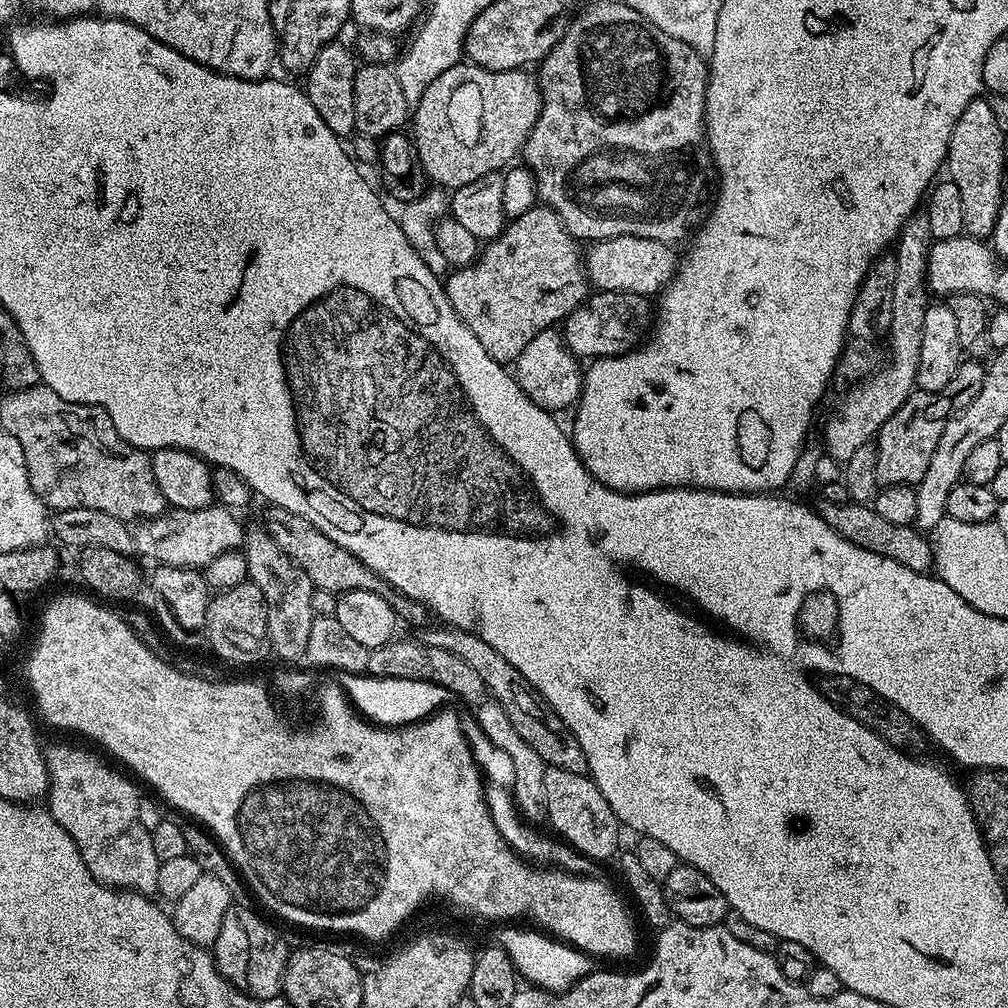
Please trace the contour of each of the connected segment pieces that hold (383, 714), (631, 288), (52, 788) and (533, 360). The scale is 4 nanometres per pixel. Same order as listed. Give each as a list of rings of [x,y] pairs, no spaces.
[[[343,672],[340,680],[341,689],[353,707],[369,721],[381,726],[403,726],[427,719],[454,698],[450,688],[442,687],[434,680],[392,679],[357,672]]]
[[[615,236],[609,240],[597,240],[589,248],[592,249],[586,252],[588,279],[601,292],[633,292],[652,298],[667,288],[678,267],[678,256],[661,240]]]
[[[56,744],[46,752],[48,761],[48,794],[46,808],[56,819],[56,824],[74,838],[80,851],[82,862],[86,862],[86,870],[100,884],[117,890],[139,892],[141,896],[149,898],[157,895],[158,870],[161,861],[158,854],[154,854],[152,834],[142,826],[138,818],[138,802],[142,795],[120,772],[115,772],[108,764],[103,764],[92,752],[84,748],[71,748],[68,744]]]
[[[550,327],[542,330],[534,338],[530,338],[526,350],[522,350],[520,357],[514,361],[514,375],[520,383],[520,388],[530,400],[547,412],[556,414],[559,413],[559,408],[571,409],[579,401],[580,393],[584,391],[584,372],[580,364],[581,361],[564,345],[563,335],[555,327]]]

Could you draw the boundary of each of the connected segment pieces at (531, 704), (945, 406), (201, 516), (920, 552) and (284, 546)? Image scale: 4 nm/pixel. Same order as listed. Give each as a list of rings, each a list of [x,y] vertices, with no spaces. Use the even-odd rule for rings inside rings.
[[[451,626],[439,627],[422,633],[418,637],[419,643],[425,649],[450,650],[450,654],[458,654],[460,661],[467,662],[476,671],[478,678],[482,678],[491,699],[504,707],[506,718],[514,722],[514,730],[518,730],[518,734],[522,734],[522,738],[526,738],[526,742],[530,742],[530,746],[538,750],[545,764],[562,770],[570,770],[574,774],[589,775],[586,754],[582,754],[582,746],[578,746],[578,738],[569,730],[566,722],[562,722],[559,714],[542,702],[540,693],[533,688],[529,680],[522,678],[522,674],[518,674],[518,670],[514,670],[514,666],[510,666],[510,662],[506,662],[506,658],[502,658],[498,650],[494,650],[494,646],[487,644],[475,632],[467,632]]]
[[[965,359],[956,372],[954,379],[942,391],[922,392],[914,390],[906,398],[906,402],[902,402],[900,409],[880,427],[880,435],[875,440],[878,452],[877,478],[881,485],[910,484],[916,486],[920,483],[920,480],[926,474],[926,470],[930,467],[931,458],[934,457],[934,452],[938,447],[939,439],[942,438],[943,431],[950,427],[950,421],[953,417],[961,409],[967,407],[982,390],[985,371],[984,364],[980,365],[976,360]]]
[[[213,506],[202,510],[168,510],[162,516],[153,516],[151,520],[141,520],[134,528],[134,548],[138,553],[149,556],[157,565],[170,567],[192,568],[203,570],[207,564],[214,562],[220,554],[235,552],[243,545],[246,539],[245,525],[240,525],[240,520],[235,511],[223,506]]]
[[[821,499],[818,511],[820,517],[833,528],[846,542],[854,542],[854,546],[862,546],[862,550],[870,550],[874,554],[882,554],[882,558],[894,558],[894,562],[902,562],[915,572],[931,573],[934,568],[932,558],[932,541],[923,531],[917,530],[913,525],[898,526],[882,514],[876,512],[875,507],[867,503],[832,504]]]
[[[269,507],[267,527],[273,540],[278,542],[278,546],[294,561],[302,571],[310,578],[313,589],[341,594],[348,591],[372,591],[374,594],[384,597],[391,597],[394,589],[391,584],[387,584],[378,574],[371,572],[364,563],[350,550],[338,546],[318,526],[306,522],[298,514],[294,514],[285,508]]]

